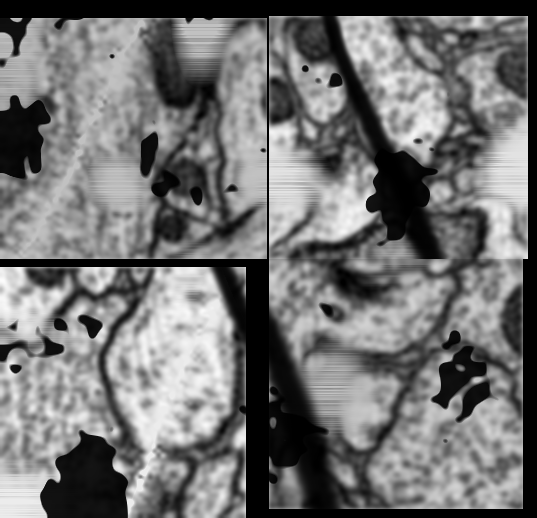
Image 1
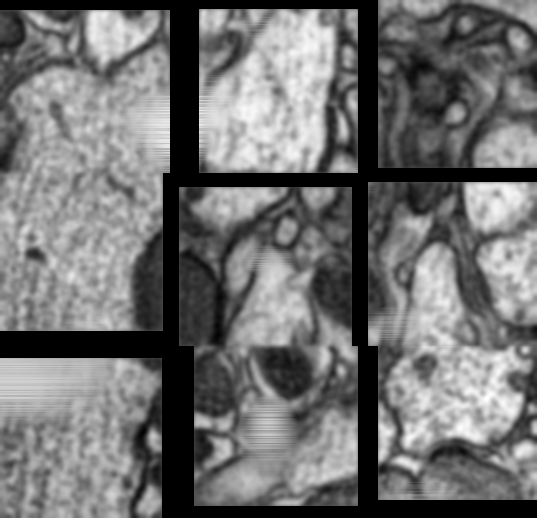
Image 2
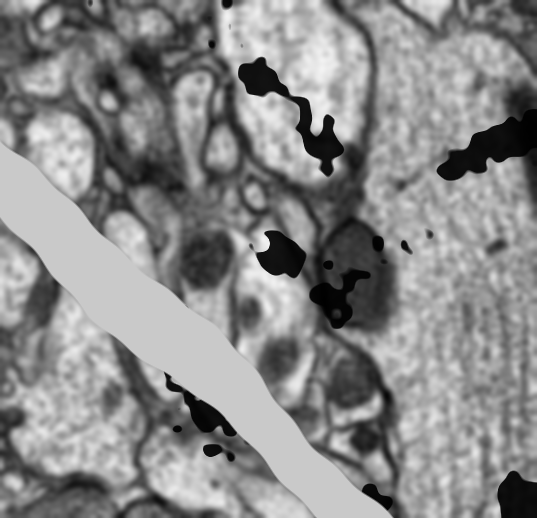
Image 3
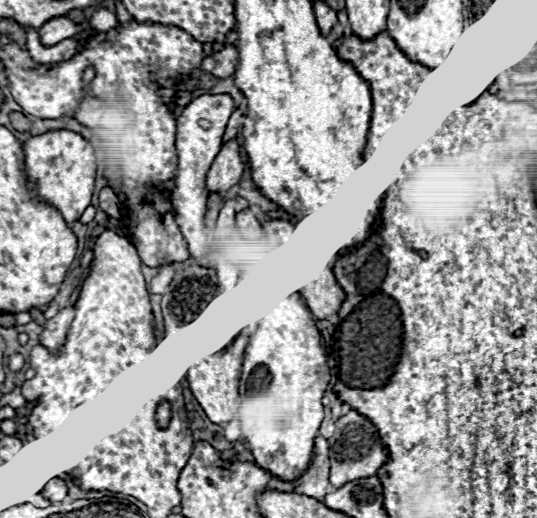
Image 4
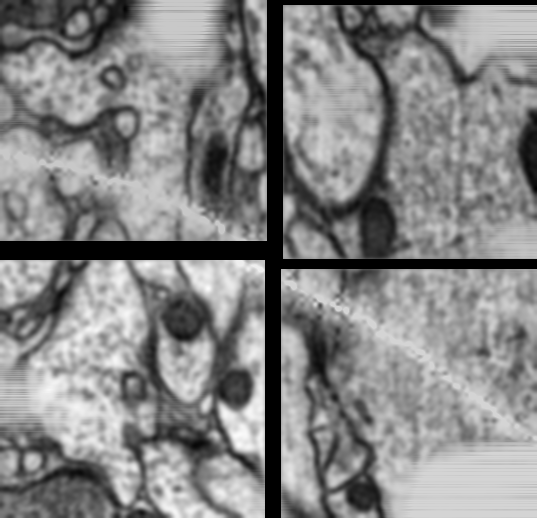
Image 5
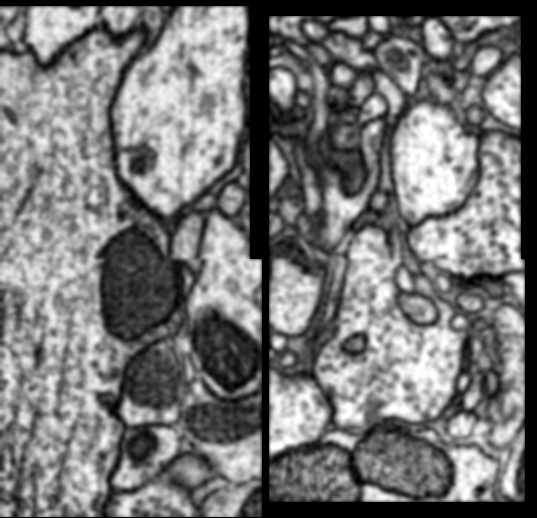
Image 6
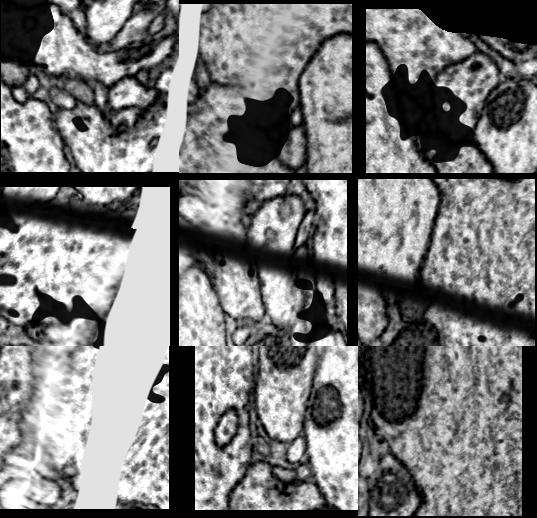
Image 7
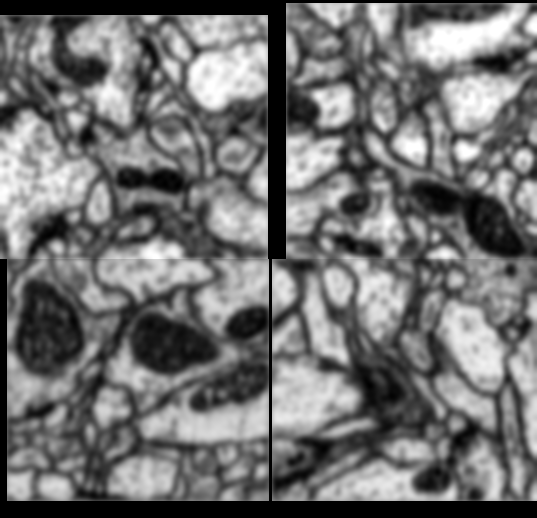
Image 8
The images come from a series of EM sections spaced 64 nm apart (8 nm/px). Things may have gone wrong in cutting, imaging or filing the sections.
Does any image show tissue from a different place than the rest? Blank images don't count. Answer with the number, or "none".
8

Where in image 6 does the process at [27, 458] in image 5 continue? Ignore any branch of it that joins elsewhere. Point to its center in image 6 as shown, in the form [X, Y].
[461, 426]

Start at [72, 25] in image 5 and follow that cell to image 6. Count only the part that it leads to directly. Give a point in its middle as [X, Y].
[437, 41]

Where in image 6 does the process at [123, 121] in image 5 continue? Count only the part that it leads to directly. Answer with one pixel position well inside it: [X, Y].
[375, 107]

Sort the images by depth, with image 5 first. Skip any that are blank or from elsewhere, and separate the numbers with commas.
5, 1, 7, 4, 3, 2, 6

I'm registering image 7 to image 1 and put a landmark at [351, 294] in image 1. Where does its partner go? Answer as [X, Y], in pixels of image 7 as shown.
[139, 124]

